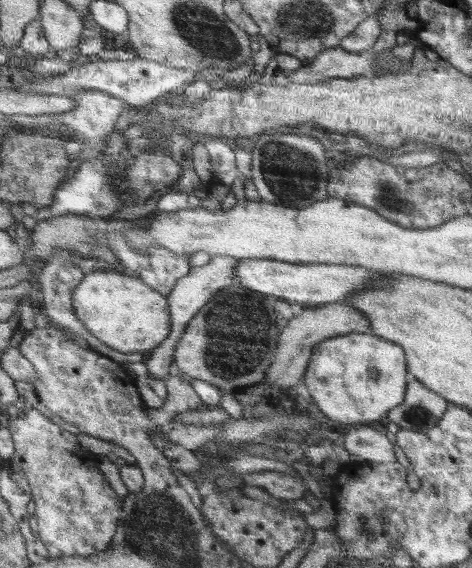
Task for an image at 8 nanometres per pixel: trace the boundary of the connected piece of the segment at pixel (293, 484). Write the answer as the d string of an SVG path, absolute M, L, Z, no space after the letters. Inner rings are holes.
M266 470L266 472L244 474L242 478L244 478L244 486L248 484L263 488L276 499L283 499L284 501L302 498L305 495L305 490L308 489L305 482L295 474L287 476L282 472Z

